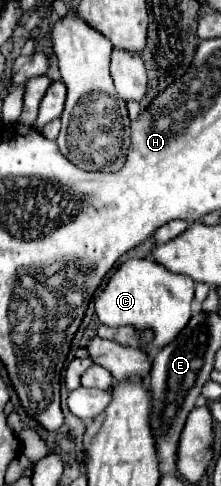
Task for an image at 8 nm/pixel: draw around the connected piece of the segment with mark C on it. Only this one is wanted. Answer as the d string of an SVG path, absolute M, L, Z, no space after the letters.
M132 258L124 262L96 300L96 314L106 326L132 326L134 330L150 330L152 346L164 348L186 328L192 318L194 280L174 274L152 258Z

